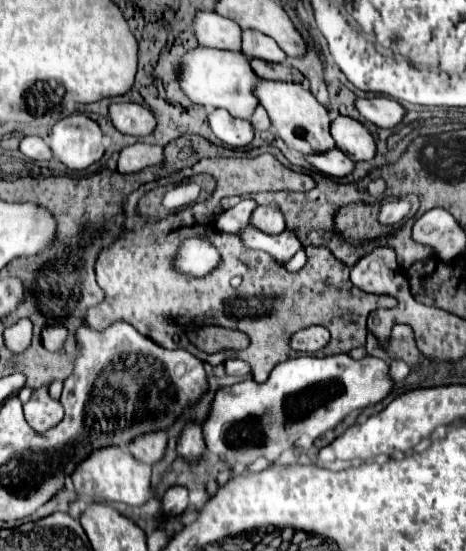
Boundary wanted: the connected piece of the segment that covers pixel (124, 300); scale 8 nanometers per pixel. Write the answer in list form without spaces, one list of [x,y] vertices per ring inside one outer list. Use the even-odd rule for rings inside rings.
[[[259,155],[259,157],[213,157],[201,159],[197,165],[191,167],[191,173],[209,173],[215,177],[217,186],[213,194],[201,203],[193,203],[185,209],[169,213],[165,219],[145,219],[137,211],[137,203],[143,195],[158,185],[164,185],[179,177],[179,171],[167,178],[153,181],[141,186],[127,199],[127,229],[123,237],[105,249],[99,255],[95,265],[97,283],[105,293],[105,299],[87,309],[85,323],[99,331],[107,329],[107,325],[115,321],[131,323],[139,333],[153,339],[157,345],[165,349],[185,349],[191,355],[199,357],[205,363],[219,365],[225,359],[243,359],[251,365],[257,383],[267,381],[271,369],[289,357],[297,357],[299,353],[293,351],[287,343],[289,337],[305,329],[309,325],[323,325],[331,333],[331,341],[319,357],[329,357],[337,353],[347,353],[355,347],[365,345],[365,337],[361,337],[361,325],[365,323],[367,315],[377,309],[393,307],[391,295],[369,295],[357,289],[349,279],[349,267],[343,265],[329,249],[325,247],[309,247],[307,265],[297,273],[287,273],[273,257],[263,251],[245,249],[241,239],[231,233],[215,231],[215,223],[224,212],[220,206],[223,197],[233,195],[251,195],[257,191],[309,191],[315,187],[315,181],[305,173],[295,173],[281,165],[273,155]],[[191,235],[209,235],[215,241],[223,257],[223,271],[205,277],[203,281],[187,281],[179,277],[171,267],[171,257],[179,247],[183,237]],[[239,275],[243,281],[239,287],[231,287],[229,279]],[[219,325],[225,329],[239,329],[249,335],[251,345],[243,351],[221,351],[215,355],[207,355],[199,351],[187,337],[185,331],[195,331],[199,327]]]

